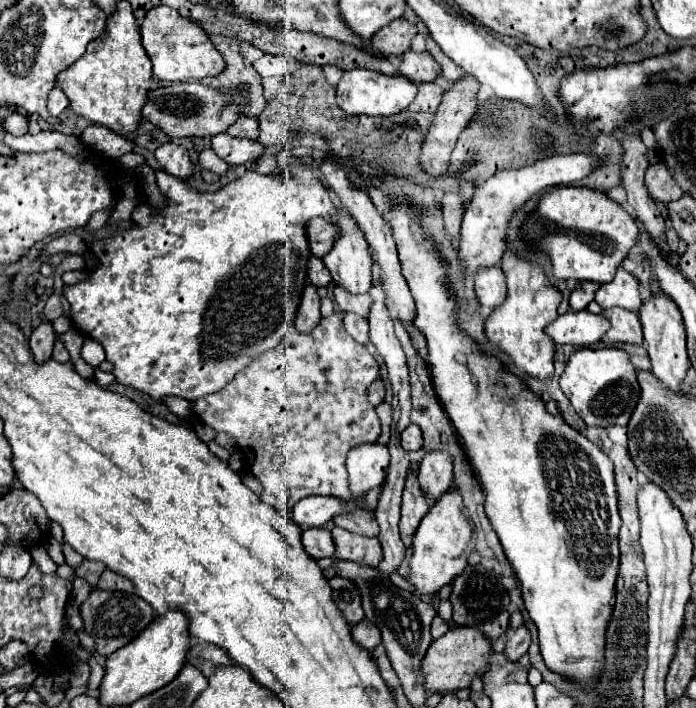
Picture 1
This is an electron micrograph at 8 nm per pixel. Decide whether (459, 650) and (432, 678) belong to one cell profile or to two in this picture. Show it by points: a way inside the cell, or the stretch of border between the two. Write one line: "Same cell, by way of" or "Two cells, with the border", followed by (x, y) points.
Same cell, by way of (452, 664)

